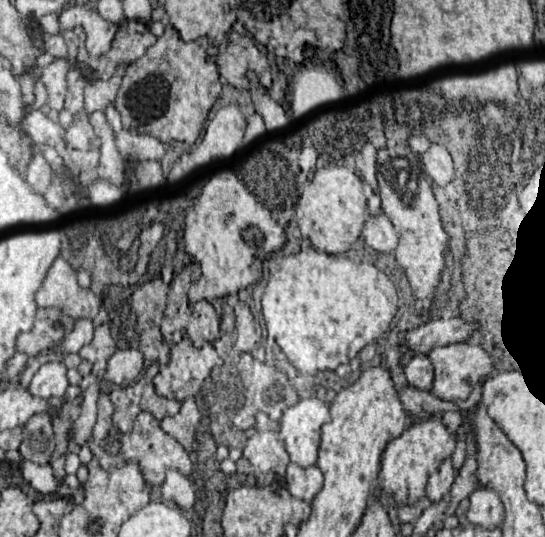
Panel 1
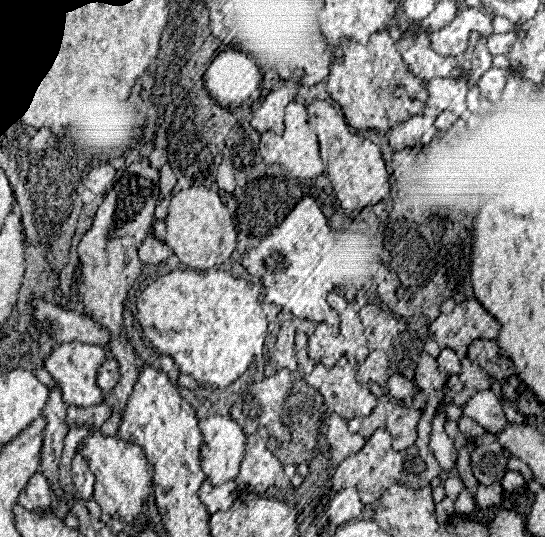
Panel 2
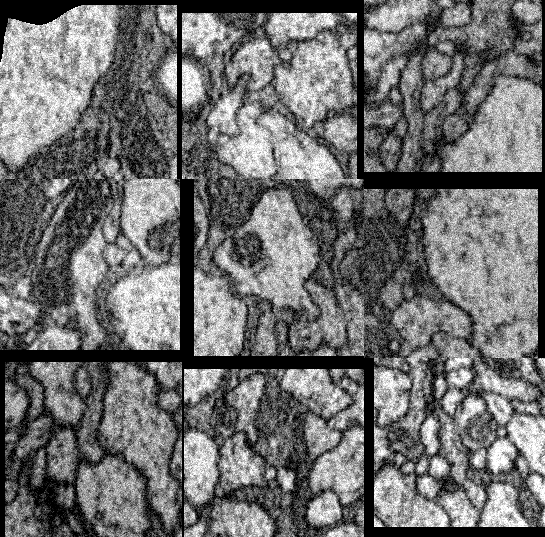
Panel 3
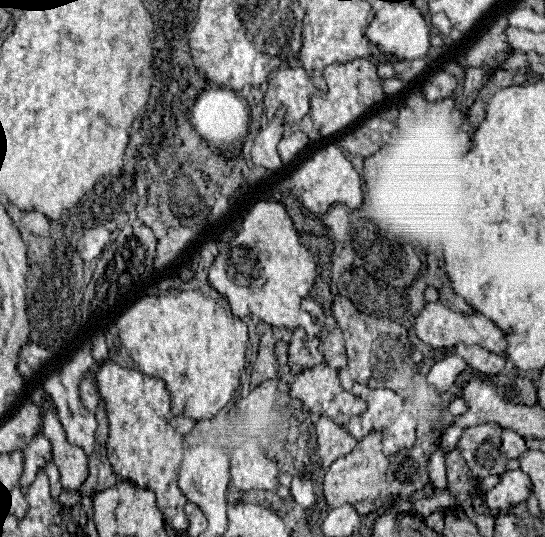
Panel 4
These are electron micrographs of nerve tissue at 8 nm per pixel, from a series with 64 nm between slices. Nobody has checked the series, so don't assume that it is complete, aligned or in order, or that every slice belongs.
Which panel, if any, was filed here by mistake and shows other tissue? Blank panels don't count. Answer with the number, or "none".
none

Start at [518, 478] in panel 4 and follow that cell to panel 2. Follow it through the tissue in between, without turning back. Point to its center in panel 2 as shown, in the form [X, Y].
[512, 482]

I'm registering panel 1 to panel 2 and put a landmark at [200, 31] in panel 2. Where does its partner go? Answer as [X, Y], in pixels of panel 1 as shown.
[354, 47]

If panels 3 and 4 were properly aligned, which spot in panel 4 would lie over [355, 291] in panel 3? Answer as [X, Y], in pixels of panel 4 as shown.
[354, 311]

